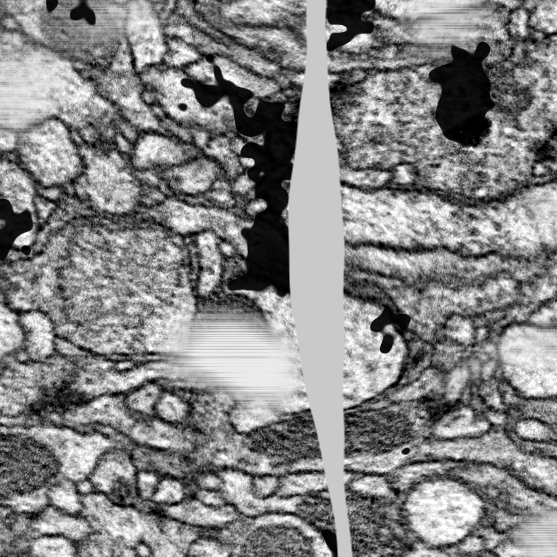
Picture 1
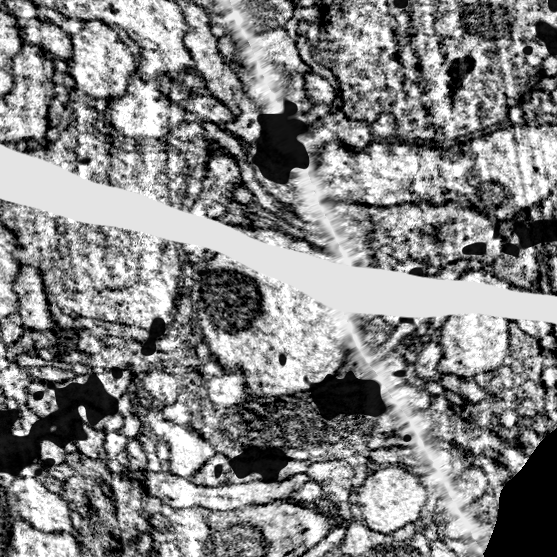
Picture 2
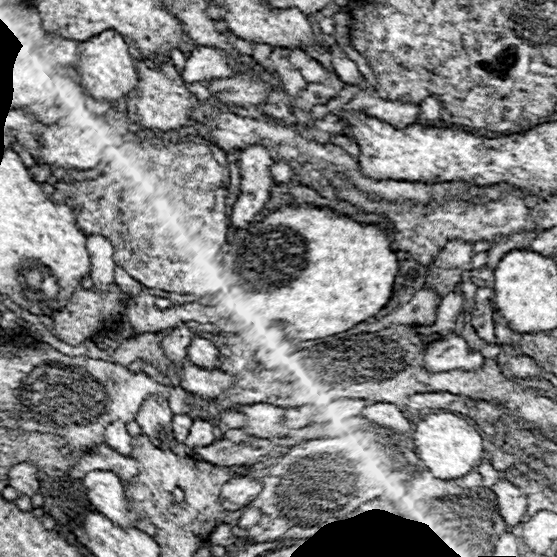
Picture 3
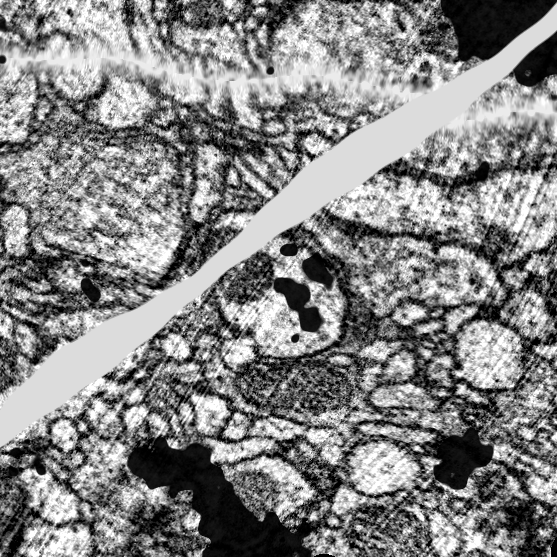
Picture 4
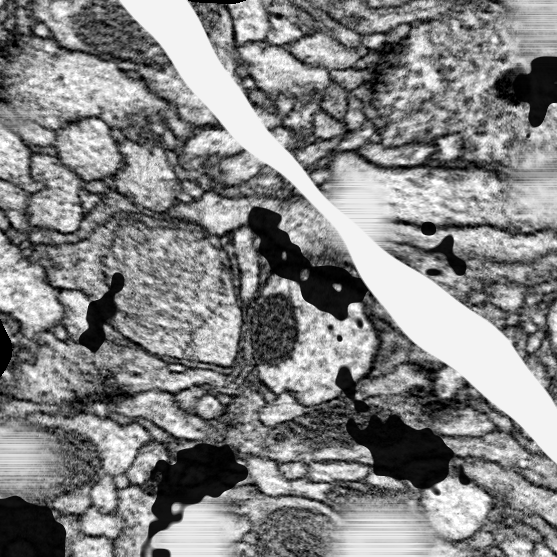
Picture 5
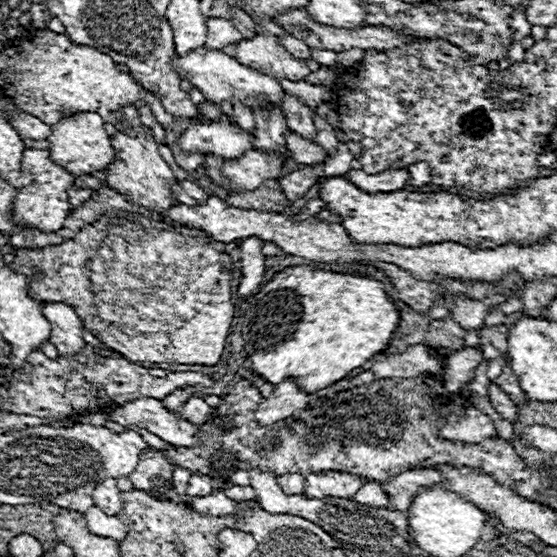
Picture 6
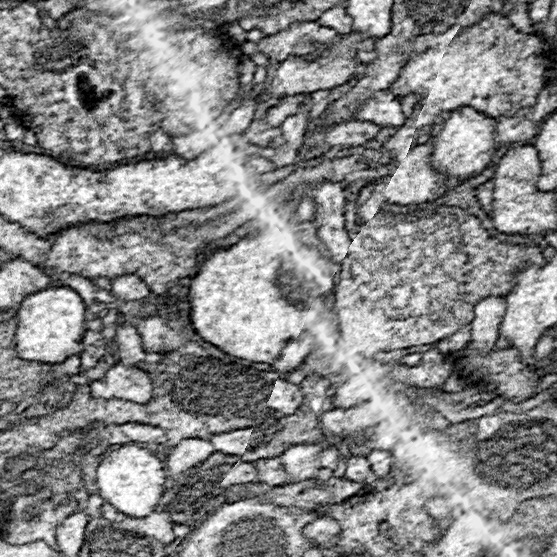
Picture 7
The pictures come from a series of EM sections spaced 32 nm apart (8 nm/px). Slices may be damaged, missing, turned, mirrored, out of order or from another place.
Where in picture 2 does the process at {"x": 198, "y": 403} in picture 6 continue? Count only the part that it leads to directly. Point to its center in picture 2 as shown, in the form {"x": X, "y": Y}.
{"x": 161, "y": 386}

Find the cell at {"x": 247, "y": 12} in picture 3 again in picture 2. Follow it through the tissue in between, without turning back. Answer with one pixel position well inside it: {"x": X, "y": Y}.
{"x": 277, "y": 46}

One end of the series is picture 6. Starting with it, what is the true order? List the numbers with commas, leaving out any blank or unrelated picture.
6, 5, 1, 3, 7, 4, 2

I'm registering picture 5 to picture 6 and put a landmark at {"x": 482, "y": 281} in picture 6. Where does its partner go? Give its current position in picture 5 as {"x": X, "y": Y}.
{"x": 522, "y": 265}

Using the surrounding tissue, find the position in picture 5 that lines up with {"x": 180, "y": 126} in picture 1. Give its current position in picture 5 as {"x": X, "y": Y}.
{"x": 268, "y": 99}

